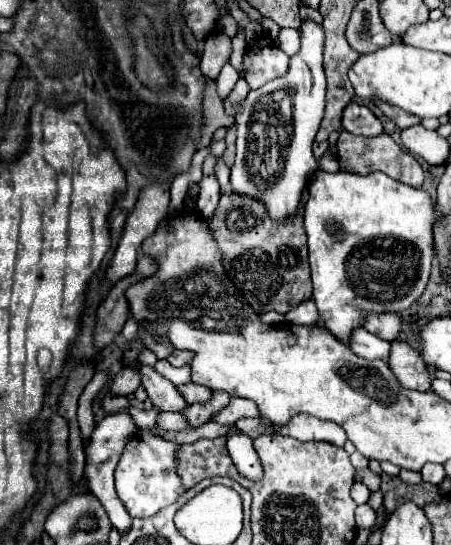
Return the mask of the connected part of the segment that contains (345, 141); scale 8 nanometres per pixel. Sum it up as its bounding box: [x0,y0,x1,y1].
[336,129,424,187]

